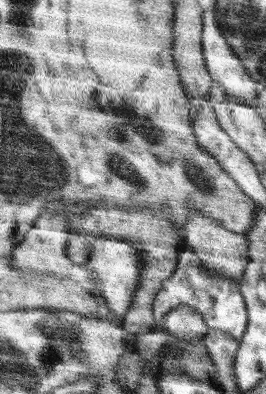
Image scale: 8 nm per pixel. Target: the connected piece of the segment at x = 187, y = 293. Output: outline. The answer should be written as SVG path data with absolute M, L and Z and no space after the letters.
M186 243L178 254L178 263L175 272L171 278L162 282L159 292L155 295L152 311L153 318L156 320L157 331L166 330L162 328L162 320L165 314L177 308L179 305L193 307L193 310L199 311L209 329L215 329L232 336L235 340L240 340L248 323L248 312L243 295L240 293L238 280L234 278L225 278L220 274L204 270L200 266L200 258L192 251Z

